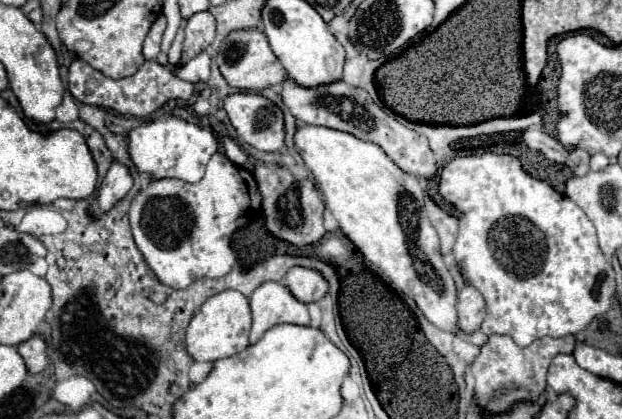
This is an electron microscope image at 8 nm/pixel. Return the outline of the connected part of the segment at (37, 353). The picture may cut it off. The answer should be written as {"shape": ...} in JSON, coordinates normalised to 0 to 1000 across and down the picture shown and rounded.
{"shape":[[[53,800],[50,809],[27,823],[27,838],[40,857],[40,871],[43,871],[47,890],[63,890],[63,885],[69,885],[76,876],[72,833],[76,833],[76,823],[72,823],[66,800]]]}

